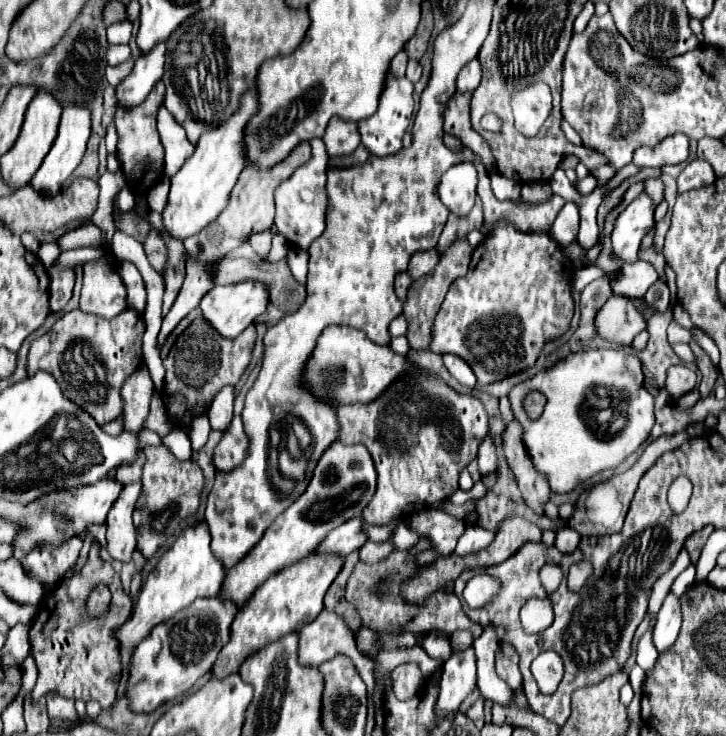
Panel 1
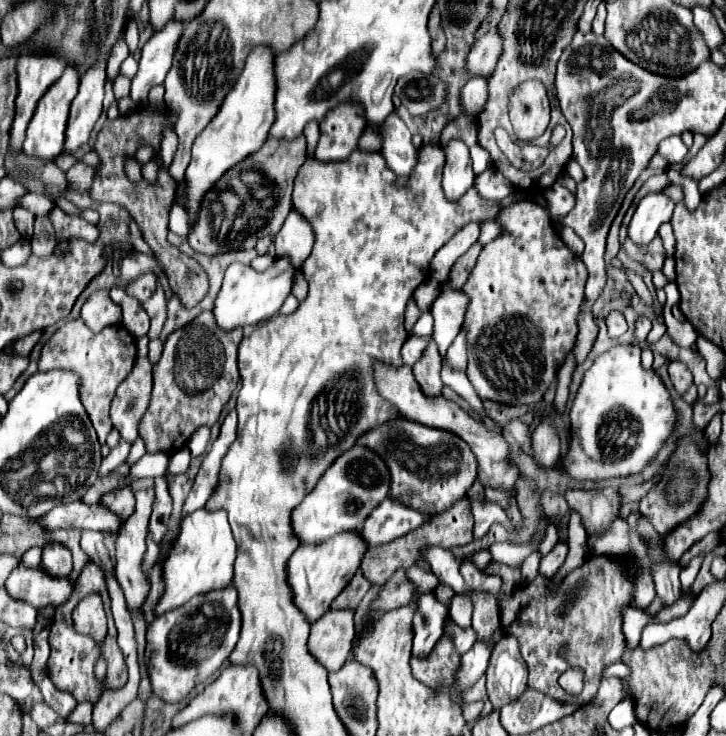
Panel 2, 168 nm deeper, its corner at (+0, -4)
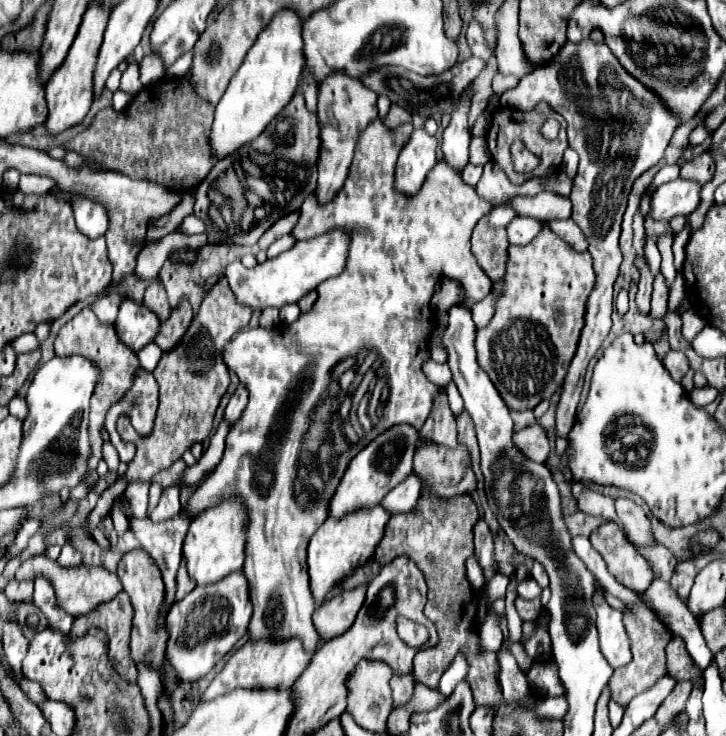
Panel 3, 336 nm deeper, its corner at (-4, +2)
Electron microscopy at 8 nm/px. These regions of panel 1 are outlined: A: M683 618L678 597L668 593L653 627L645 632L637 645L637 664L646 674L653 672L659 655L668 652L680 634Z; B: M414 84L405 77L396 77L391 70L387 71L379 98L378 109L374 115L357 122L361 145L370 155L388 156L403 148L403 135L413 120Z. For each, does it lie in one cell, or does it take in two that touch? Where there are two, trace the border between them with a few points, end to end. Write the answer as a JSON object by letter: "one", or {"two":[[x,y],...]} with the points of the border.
{"A":{"two":[[652,628],[652,644],[660,654]]},"B":"one"}

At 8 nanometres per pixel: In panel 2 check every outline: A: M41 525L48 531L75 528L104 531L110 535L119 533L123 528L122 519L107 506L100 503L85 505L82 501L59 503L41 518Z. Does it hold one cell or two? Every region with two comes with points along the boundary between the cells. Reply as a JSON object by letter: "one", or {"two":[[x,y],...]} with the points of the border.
{"A":"one"}

